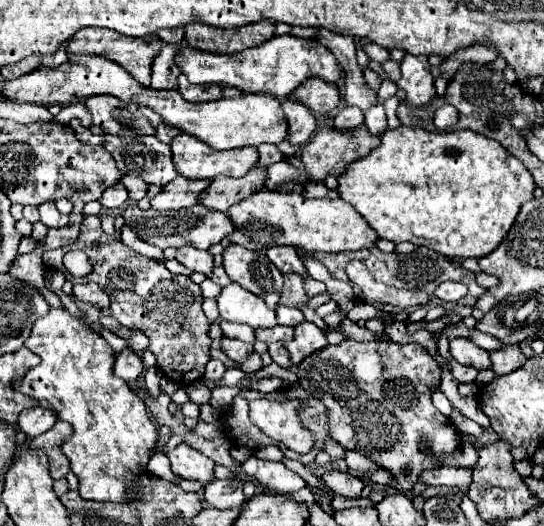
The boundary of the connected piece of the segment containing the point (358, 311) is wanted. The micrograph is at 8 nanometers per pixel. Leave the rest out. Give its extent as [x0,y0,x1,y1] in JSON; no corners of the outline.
[347,303,378,321]

